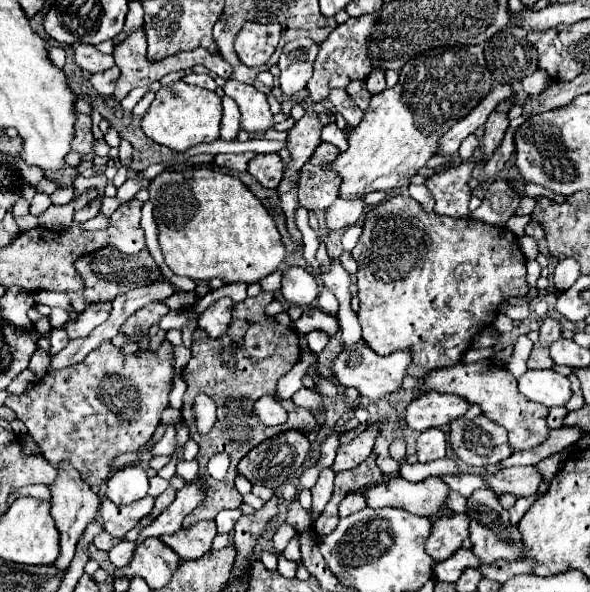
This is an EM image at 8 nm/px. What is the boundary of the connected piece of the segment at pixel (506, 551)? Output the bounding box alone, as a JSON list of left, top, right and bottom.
[467,489,523,563]

